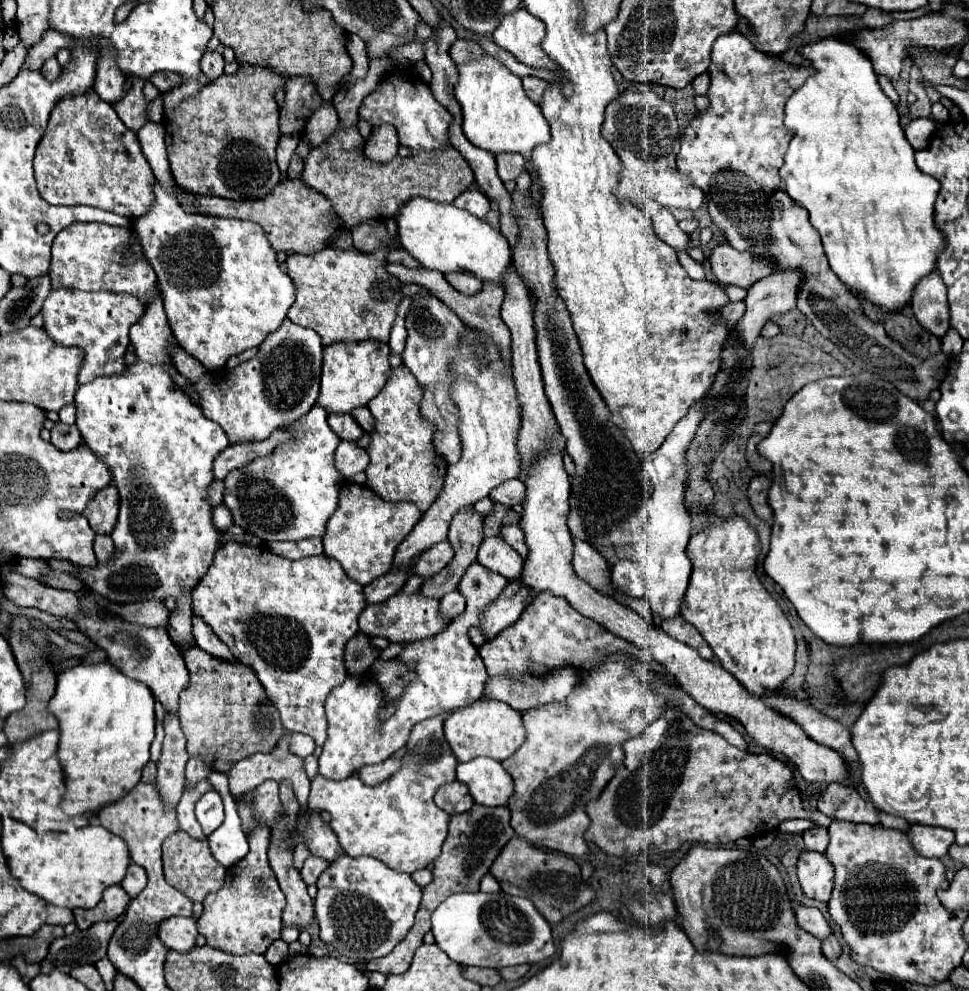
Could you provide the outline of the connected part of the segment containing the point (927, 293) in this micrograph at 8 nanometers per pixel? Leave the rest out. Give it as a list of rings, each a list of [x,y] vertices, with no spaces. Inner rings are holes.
[[[937,272],[929,274],[919,282],[911,308],[917,322],[933,336],[943,340],[949,328],[949,302],[947,288]]]

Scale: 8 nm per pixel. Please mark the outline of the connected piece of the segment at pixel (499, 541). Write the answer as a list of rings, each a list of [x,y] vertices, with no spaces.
[[[485,538],[481,542],[477,560],[493,570],[503,574],[509,580],[519,578],[519,572],[523,572],[523,558],[503,540],[503,538]]]

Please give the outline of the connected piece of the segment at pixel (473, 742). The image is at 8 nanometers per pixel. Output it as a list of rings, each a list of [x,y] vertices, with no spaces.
[[[477,700],[465,708],[449,714],[445,720],[445,738],[457,758],[457,762],[467,762],[479,756],[489,756],[493,760],[505,760],[515,754],[515,750],[525,740],[525,726],[521,714],[501,700]]]

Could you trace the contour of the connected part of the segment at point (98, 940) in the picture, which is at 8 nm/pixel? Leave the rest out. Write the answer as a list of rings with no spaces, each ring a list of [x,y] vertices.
[[[123,916],[111,922],[93,924],[89,930],[77,930],[71,936],[55,940],[55,944],[49,948],[49,954],[39,964],[41,972],[71,972],[71,968],[99,962],[107,954],[107,944],[119,926],[119,920],[123,920]]]

